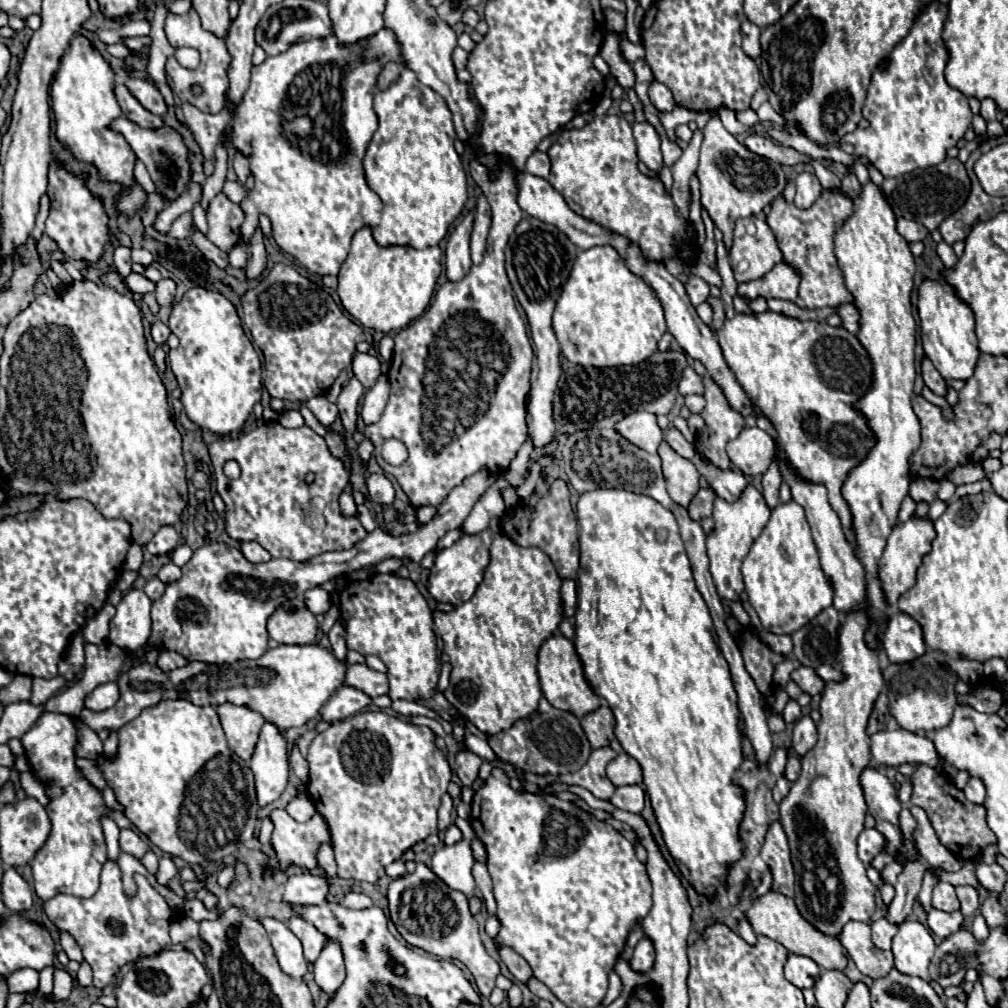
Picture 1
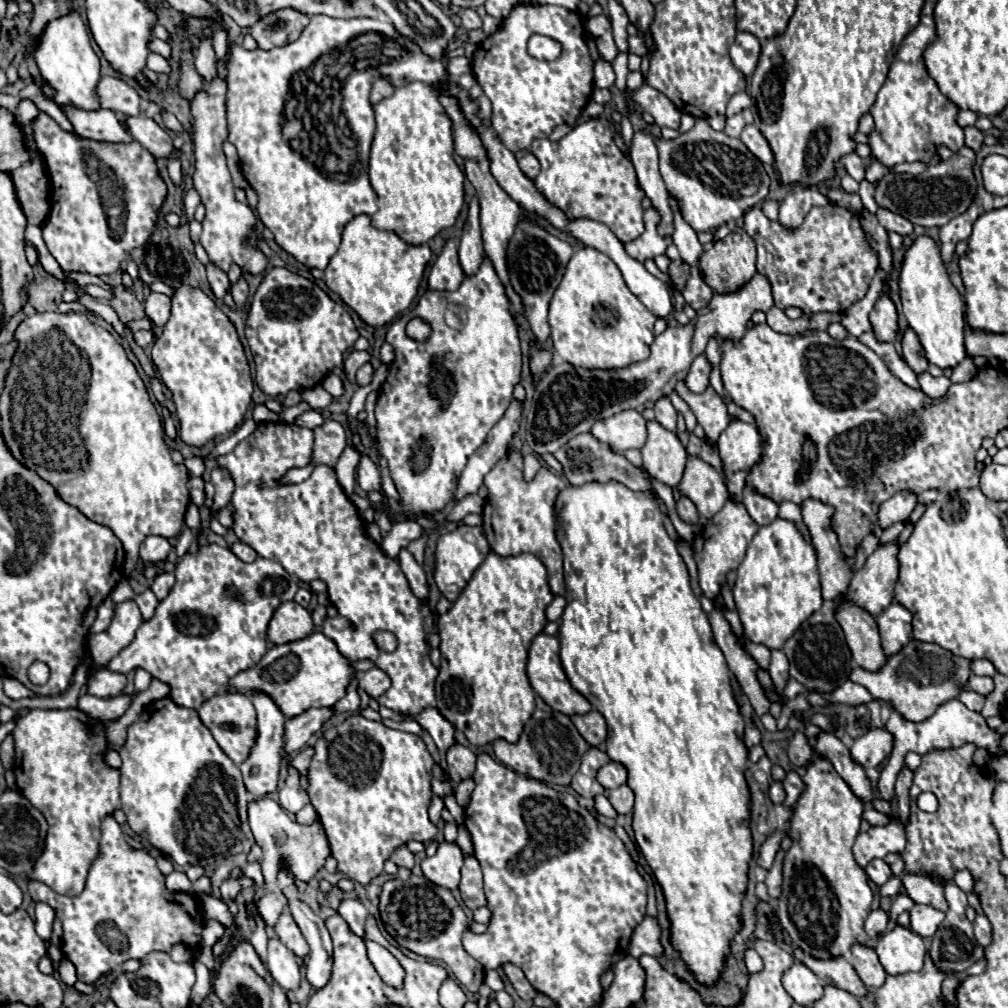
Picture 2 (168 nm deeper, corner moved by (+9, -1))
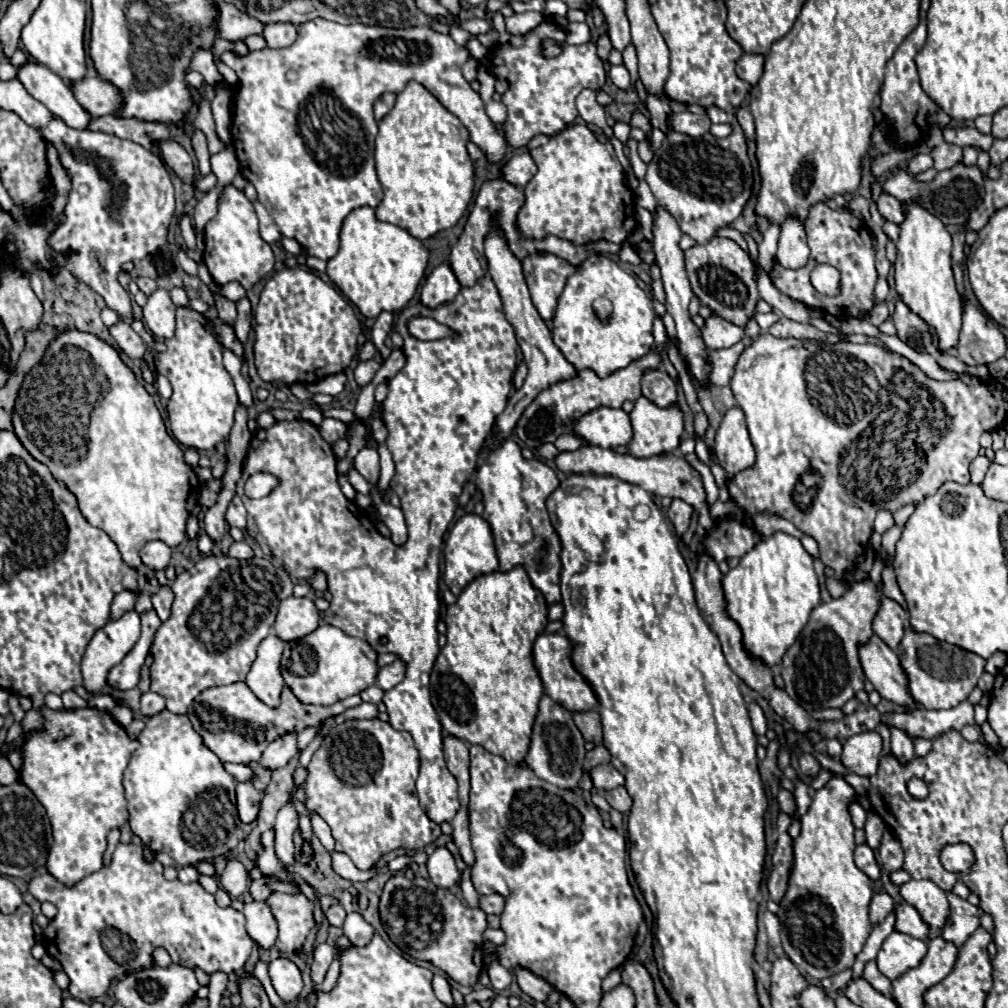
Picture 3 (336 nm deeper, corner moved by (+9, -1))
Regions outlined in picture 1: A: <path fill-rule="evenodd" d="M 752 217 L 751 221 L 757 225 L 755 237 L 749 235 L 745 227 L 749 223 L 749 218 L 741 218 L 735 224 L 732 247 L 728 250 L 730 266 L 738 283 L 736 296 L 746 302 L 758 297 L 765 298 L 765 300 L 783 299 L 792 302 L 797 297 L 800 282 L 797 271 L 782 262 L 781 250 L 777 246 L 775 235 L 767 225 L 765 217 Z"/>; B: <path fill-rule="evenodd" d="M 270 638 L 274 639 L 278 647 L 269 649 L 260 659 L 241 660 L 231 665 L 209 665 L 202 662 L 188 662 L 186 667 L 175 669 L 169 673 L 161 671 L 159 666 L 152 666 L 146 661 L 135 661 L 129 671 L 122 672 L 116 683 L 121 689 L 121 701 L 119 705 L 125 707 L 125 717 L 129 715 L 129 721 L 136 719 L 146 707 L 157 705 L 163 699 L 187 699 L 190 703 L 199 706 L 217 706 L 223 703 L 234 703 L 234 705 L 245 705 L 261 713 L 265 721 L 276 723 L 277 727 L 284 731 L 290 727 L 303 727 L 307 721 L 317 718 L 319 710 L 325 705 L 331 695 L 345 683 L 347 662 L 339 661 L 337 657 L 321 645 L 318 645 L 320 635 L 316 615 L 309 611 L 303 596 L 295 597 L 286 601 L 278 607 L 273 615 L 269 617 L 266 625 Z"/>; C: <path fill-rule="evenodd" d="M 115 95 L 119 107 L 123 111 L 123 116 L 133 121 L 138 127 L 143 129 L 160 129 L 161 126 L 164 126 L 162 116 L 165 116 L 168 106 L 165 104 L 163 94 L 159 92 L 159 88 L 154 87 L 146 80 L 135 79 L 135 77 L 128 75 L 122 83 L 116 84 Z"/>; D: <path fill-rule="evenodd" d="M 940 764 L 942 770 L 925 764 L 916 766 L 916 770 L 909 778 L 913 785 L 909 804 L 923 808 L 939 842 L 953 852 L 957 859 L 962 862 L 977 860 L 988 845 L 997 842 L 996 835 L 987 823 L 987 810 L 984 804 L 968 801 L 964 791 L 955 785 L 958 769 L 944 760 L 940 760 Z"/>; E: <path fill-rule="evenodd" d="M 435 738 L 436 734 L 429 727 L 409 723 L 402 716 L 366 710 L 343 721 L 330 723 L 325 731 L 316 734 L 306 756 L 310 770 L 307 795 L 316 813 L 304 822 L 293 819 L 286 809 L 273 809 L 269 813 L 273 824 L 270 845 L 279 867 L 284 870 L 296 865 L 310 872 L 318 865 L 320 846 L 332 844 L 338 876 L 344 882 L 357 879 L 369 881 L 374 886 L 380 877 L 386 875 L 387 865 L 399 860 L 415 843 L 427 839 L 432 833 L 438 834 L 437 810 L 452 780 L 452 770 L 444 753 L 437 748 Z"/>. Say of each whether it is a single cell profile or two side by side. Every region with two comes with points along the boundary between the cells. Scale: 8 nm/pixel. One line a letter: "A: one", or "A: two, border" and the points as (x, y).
A: two, border (781, 262), (778, 262), (757, 278), (738, 283)
B: two, border (316, 641), (305, 644), (280, 644)
C: two, border (121, 83), (150, 112), (161, 116)
D: one
E: two, border (316, 812), (324, 818), (328, 826), (330, 843)

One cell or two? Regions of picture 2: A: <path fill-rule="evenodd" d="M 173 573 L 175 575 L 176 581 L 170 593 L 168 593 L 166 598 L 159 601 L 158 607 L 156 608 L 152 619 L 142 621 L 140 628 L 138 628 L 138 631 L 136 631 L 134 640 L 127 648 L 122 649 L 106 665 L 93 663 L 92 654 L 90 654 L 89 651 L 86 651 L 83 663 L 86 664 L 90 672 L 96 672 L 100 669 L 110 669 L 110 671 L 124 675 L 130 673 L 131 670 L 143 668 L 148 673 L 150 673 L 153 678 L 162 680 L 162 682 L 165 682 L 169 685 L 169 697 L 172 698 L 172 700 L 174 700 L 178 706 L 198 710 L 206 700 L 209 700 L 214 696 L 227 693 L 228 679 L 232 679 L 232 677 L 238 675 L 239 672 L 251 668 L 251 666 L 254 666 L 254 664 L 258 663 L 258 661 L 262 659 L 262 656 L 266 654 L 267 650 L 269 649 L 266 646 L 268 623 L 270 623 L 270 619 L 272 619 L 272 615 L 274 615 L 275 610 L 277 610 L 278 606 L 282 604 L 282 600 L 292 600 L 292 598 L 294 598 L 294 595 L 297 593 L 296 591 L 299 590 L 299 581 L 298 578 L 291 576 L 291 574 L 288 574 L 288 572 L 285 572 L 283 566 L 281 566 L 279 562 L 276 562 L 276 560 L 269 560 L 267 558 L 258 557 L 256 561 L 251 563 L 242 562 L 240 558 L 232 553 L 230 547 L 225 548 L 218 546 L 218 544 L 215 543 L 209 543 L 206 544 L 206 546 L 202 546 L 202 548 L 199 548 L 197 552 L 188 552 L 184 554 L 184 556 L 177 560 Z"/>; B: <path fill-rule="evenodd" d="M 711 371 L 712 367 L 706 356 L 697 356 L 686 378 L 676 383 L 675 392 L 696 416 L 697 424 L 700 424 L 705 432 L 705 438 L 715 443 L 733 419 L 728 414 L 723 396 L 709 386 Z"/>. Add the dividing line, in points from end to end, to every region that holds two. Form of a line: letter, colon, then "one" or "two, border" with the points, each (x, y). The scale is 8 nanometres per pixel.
A: one
B: two, border (683, 381), (694, 393), (699, 393), (708, 387)

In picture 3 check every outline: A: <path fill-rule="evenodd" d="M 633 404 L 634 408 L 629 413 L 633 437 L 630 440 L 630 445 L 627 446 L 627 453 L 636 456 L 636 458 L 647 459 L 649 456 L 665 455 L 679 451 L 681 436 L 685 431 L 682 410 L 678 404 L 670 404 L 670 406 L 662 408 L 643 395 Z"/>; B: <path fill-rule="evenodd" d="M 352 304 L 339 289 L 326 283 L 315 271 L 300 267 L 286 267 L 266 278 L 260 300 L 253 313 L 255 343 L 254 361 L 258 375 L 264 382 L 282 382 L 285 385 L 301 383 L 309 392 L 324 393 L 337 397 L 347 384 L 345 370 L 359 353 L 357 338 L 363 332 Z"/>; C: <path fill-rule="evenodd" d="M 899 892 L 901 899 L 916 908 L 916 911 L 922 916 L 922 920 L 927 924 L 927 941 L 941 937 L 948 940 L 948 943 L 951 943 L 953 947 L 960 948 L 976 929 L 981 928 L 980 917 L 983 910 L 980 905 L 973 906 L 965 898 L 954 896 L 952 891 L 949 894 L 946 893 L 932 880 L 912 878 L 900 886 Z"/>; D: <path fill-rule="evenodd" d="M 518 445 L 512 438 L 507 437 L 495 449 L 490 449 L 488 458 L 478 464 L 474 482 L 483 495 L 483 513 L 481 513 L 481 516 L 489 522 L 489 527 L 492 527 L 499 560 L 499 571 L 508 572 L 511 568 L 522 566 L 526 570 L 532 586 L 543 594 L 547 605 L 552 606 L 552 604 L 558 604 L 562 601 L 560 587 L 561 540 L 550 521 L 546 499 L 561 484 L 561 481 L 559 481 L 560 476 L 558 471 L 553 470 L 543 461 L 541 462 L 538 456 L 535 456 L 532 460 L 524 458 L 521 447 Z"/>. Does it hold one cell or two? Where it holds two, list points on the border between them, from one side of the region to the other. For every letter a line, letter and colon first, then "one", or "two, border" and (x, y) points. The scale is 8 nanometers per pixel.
A: one
B: two, border (343, 371), (338, 371), (335, 374), (328, 375), (306, 385)
C: two, border (948, 894), (948, 922), (941, 930), (941, 936)
D: one

